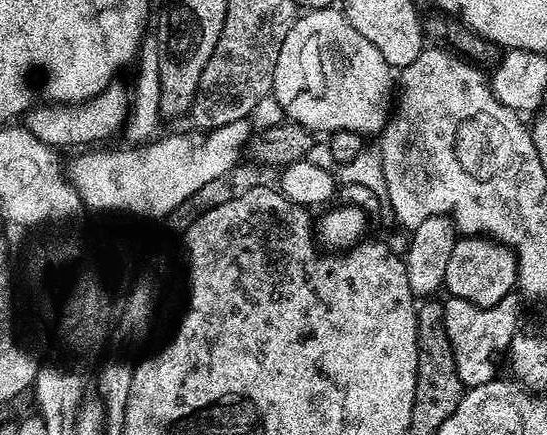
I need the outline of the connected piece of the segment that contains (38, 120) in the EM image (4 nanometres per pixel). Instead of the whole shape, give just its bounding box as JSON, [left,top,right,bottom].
[23,80,131,148]

